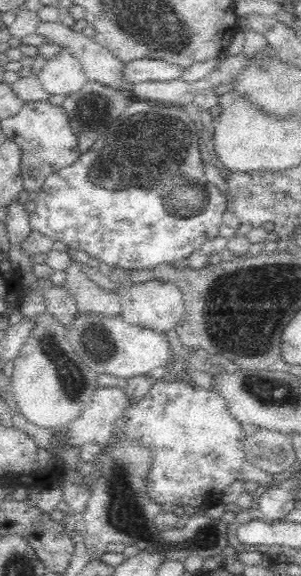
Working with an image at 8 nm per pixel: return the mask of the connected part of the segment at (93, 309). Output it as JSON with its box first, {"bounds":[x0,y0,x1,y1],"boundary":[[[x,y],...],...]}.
{"bounds":[64,261,121,318],"boundary":[[[72,261],[65,272],[64,288],[74,296],[81,314],[100,318],[120,316],[121,305],[114,290],[104,289],[92,282],[79,263],[74,264]]]}

